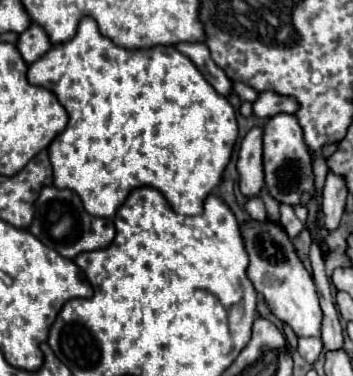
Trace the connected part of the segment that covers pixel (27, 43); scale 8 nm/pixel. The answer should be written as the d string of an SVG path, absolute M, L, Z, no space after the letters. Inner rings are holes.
M32 24L28 30L24 30L22 34L18 34L18 42L16 42L18 52L22 54L26 64L32 64L34 60L38 60L46 50L52 48L46 32L38 26Z

